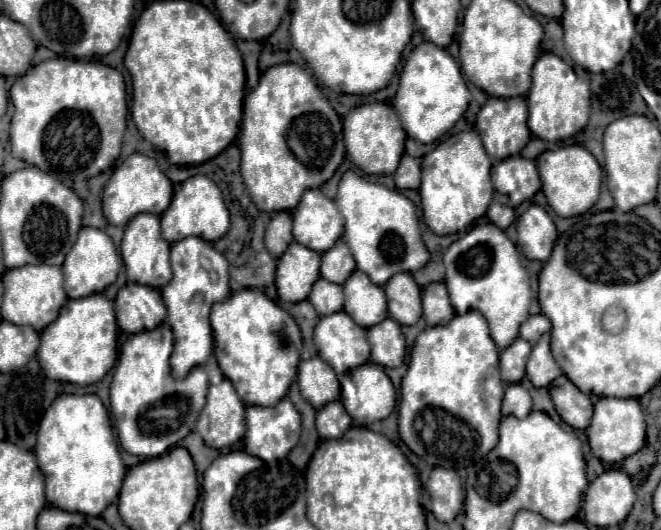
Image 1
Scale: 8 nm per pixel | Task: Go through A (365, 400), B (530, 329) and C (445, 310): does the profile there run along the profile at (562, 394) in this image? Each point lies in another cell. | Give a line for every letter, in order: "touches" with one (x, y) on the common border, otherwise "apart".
A: apart
B: apart
C: apart

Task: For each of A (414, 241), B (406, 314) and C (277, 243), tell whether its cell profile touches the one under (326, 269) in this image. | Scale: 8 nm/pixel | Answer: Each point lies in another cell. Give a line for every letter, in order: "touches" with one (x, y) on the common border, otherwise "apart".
A: touches (350, 250)
B: apart
C: apart

